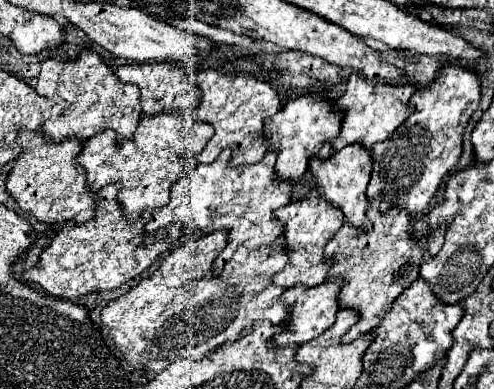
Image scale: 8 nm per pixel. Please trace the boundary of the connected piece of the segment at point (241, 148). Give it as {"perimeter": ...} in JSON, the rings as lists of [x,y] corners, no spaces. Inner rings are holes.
{"perimeter":[[[200,71],[196,75],[198,87],[202,91],[200,107],[198,107],[198,119],[206,121],[214,127],[214,135],[200,153],[200,163],[210,163],[216,159],[216,155],[230,147],[232,167],[238,165],[252,165],[260,161],[266,155],[264,145],[264,123],[272,119],[280,109],[280,99],[276,89],[270,83],[264,83],[256,79],[250,73],[218,73],[218,71]]]}

